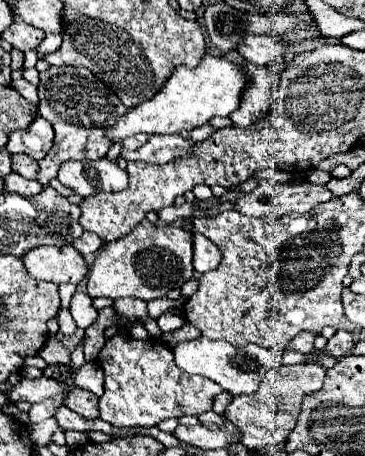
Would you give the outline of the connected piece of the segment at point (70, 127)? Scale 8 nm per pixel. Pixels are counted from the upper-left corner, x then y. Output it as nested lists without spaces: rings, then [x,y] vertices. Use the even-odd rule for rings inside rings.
[[[49,67],[47,73],[41,73],[39,85],[39,115],[45,117],[55,129],[55,141],[51,151],[45,159],[39,161],[39,175],[37,181],[47,185],[59,171],[59,165],[65,161],[79,161],[79,159],[103,159],[109,147],[113,145],[111,139],[105,139],[105,131],[125,115],[125,107],[119,97],[99,81],[89,69],[85,67]]]

